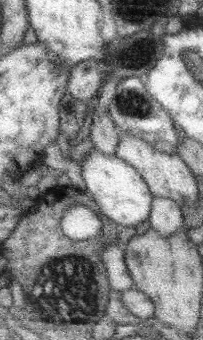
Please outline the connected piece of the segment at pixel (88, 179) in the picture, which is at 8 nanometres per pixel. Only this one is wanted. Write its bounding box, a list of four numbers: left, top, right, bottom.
[81,145,151,228]

